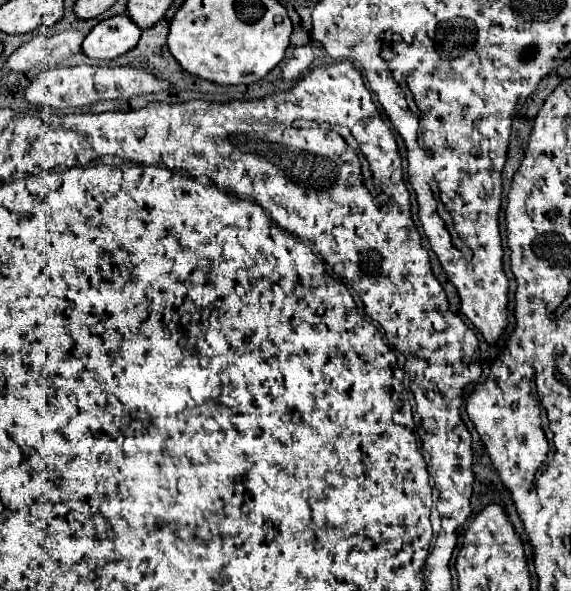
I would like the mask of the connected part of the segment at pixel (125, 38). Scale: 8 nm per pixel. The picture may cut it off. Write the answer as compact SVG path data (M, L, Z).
M128 14L112 16L98 22L86 36L82 50L96 60L112 60L128 50L132 50L142 36L142 30L132 24Z

